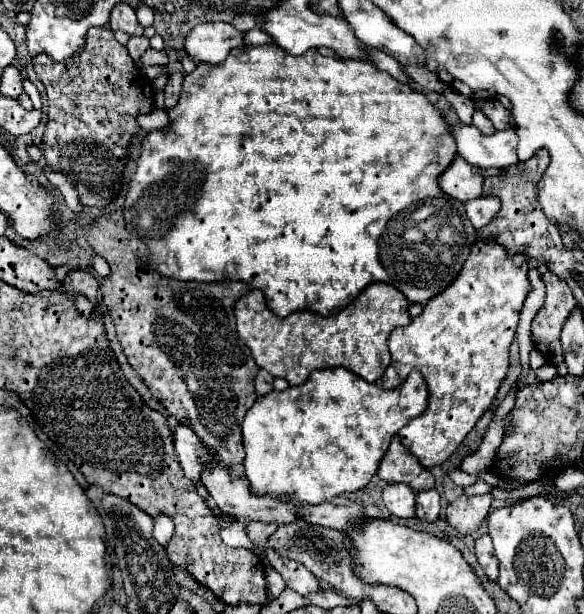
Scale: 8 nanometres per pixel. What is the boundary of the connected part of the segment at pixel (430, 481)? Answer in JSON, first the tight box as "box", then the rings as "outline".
{"box":[378,435,434,493],"outline":[[[398,435],[392,437],[392,443],[380,461],[378,477],[388,483],[406,483],[416,493],[434,487],[434,475],[404,449]]]}

